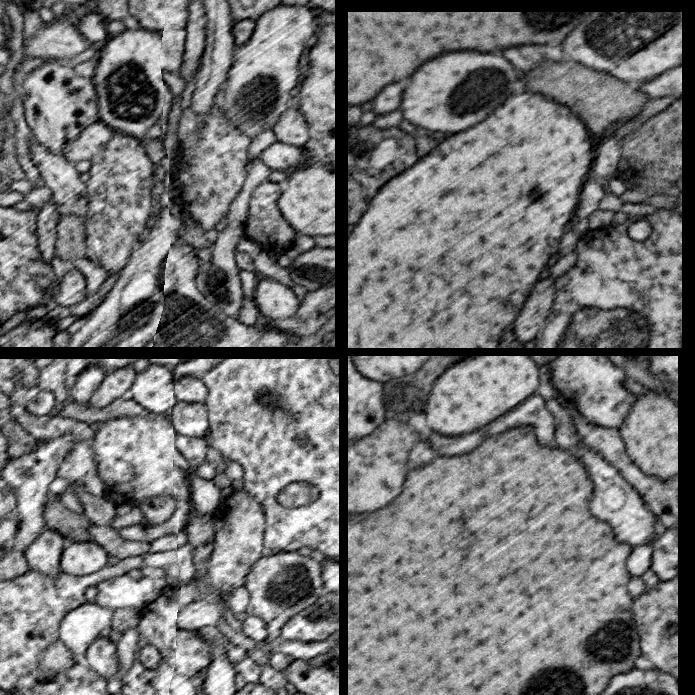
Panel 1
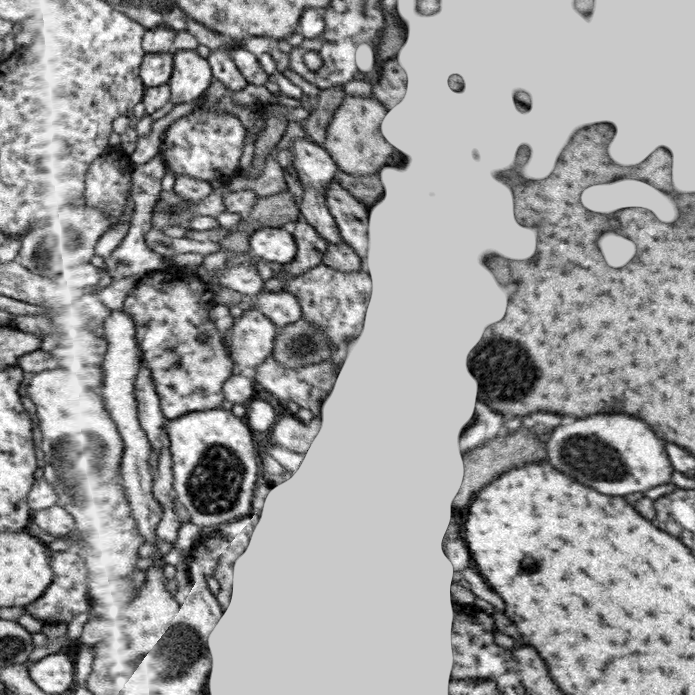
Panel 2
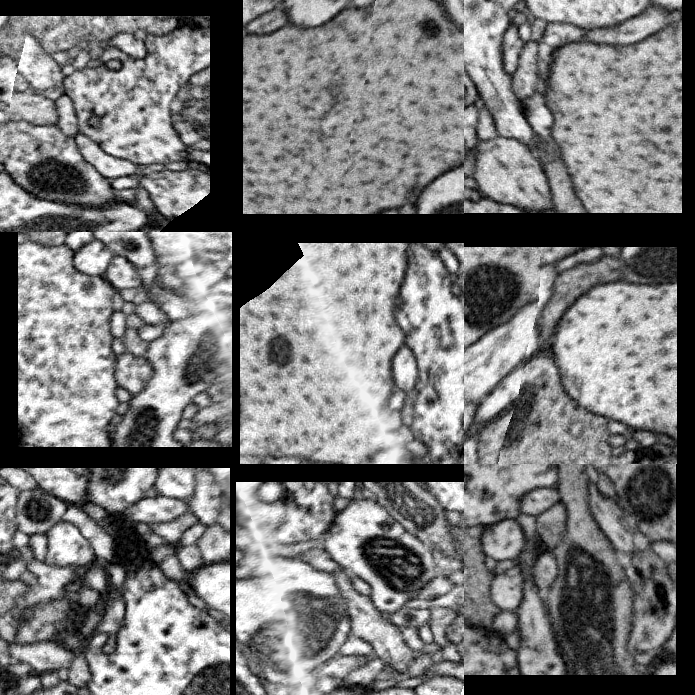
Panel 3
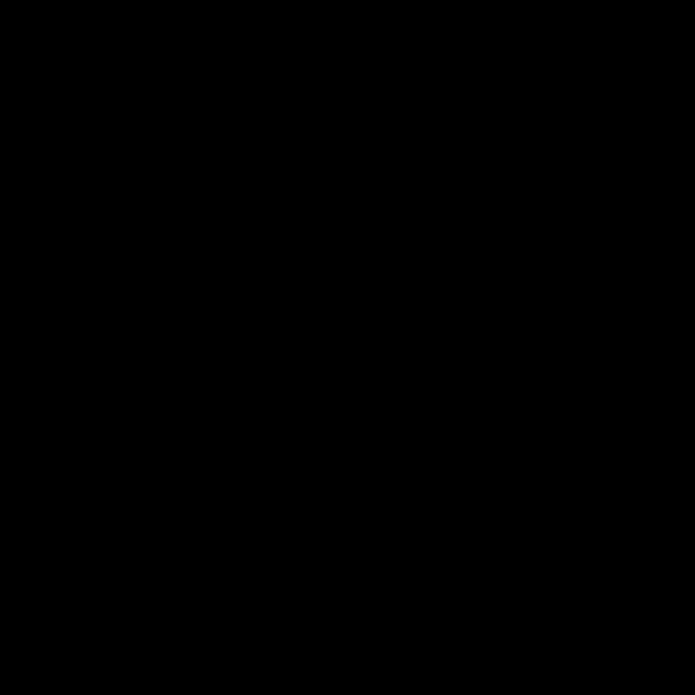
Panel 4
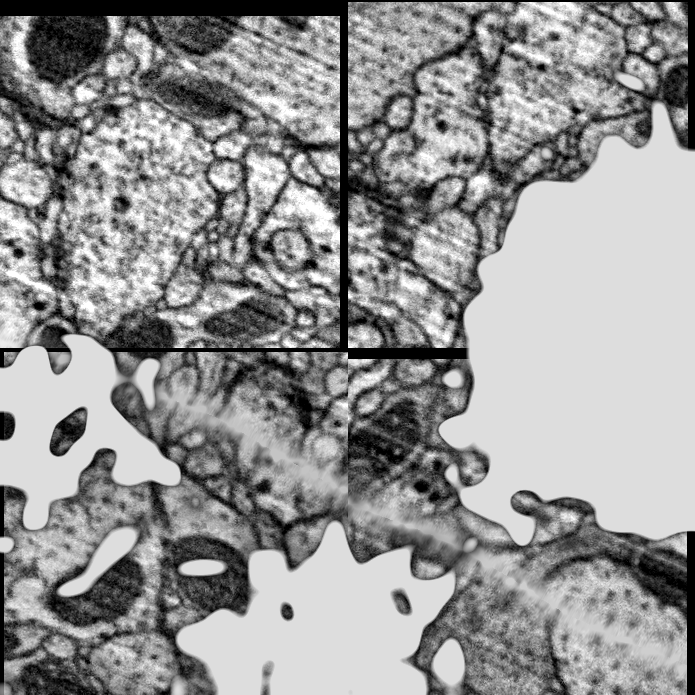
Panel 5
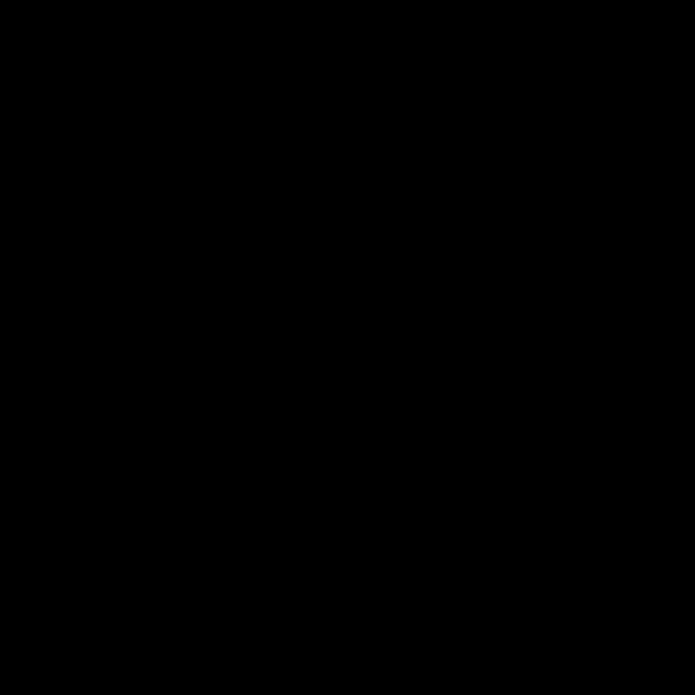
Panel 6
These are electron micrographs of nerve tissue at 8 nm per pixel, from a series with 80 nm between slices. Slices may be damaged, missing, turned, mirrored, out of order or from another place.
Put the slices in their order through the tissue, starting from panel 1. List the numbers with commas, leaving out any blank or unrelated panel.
1, 2, 5, 3

